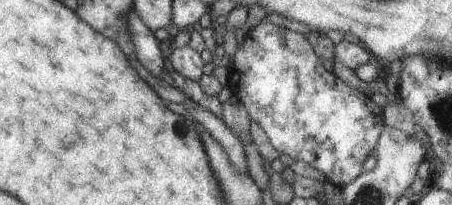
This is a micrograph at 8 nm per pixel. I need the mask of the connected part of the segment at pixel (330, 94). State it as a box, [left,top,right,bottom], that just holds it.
[227,17,387,188]

